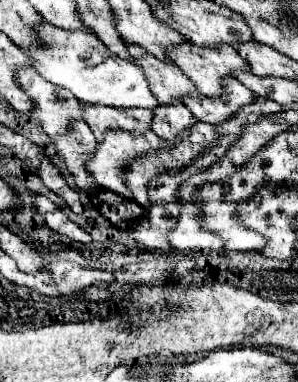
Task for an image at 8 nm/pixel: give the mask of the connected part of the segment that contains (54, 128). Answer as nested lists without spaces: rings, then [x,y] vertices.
[[[21,70],[17,74],[19,84],[35,100],[35,110],[29,114],[43,124],[43,130],[49,136],[67,136],[71,124],[83,120],[83,102],[77,96],[71,96],[65,88],[59,88],[35,70]]]

